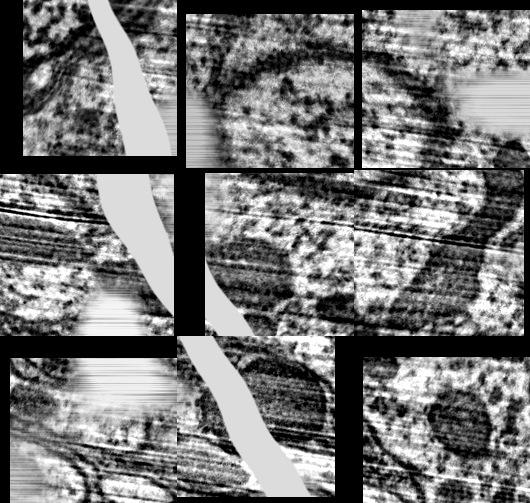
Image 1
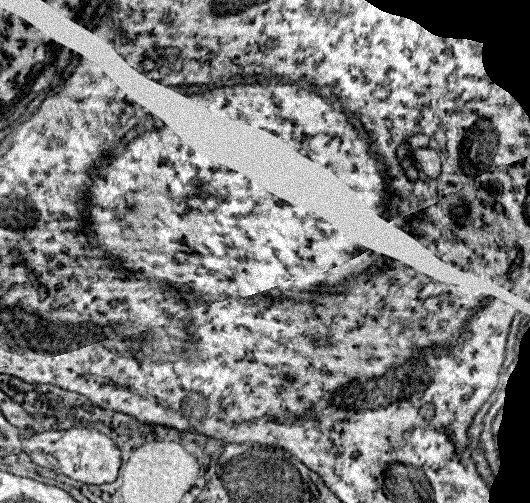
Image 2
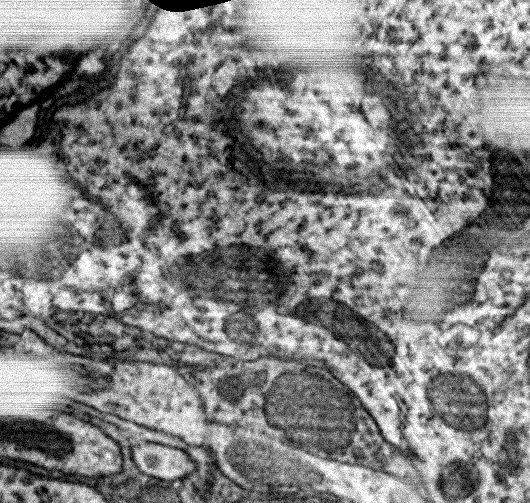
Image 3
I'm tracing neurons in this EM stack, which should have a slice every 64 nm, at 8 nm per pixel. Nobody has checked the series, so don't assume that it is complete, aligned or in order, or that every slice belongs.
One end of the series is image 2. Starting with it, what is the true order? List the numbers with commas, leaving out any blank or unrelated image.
2, 1, 3

